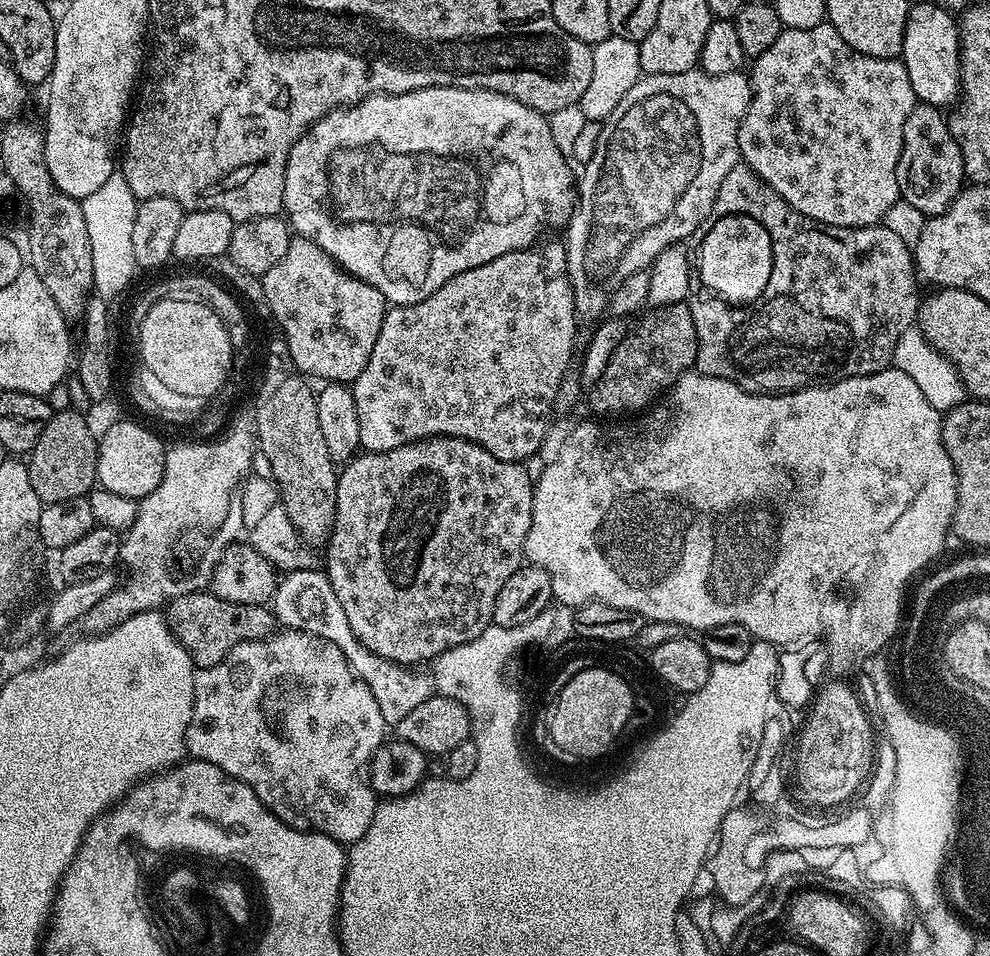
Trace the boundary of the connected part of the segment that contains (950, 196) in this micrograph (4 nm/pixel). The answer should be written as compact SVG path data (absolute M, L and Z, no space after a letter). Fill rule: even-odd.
M917 102L914 110L910 110L910 118L906 118L906 126L902 126L902 154L898 158L896 177L898 178L898 190L900 199L914 206L915 210L927 218L942 214L956 201L966 184L964 175L964 163L962 162L962 150L958 150L958 142L952 131L948 129L948 120L939 107L934 104L921 104Z

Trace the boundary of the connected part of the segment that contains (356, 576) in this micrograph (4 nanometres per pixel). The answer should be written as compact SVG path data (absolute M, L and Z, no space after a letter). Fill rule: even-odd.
M430 436L427 440L415 440L394 450L364 452L345 463L336 477L336 521L326 545L326 573L334 593L346 610L347 621L358 642L367 650L396 664L416 666L414 664L420 664L423 660L431 662L446 650L478 638L478 634L482 634L482 630L492 623L498 590L502 590L506 578L510 578L510 574L525 563L524 543L532 525L533 491L534 484L526 474L523 463L494 458L494 454L482 446L457 436Z

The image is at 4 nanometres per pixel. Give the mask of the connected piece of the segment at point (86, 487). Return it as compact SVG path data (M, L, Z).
M75 410L53 412L50 422L46 422L46 430L42 430L38 442L27 453L30 482L34 485L34 494L38 494L41 505L70 502L70 498L87 496L97 487L98 436L92 433L88 418L85 413Z

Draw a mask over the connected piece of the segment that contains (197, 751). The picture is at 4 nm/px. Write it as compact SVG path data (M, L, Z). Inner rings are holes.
M277 630L264 640L254 642L242 642L218 662L218 666L209 668L197 668L194 678L194 706L192 707L192 721L188 723L188 729L184 735L184 747L189 757L205 760L218 770L222 770L227 776L235 780L246 782L258 794L258 798L271 812L277 816L282 823L297 828L299 832L321 832L330 838L334 838L340 844L351 846L357 840L361 840L370 830L370 822L376 813L378 797L368 782L366 769L372 763L372 755L378 750L378 746L386 739L386 725L382 713L375 702L374 695L366 682L359 679L353 672L348 660L344 657L345 649L339 648L334 642L326 641L324 638L315 637L314 634L296 632L289 630ZM264 694L268 694L268 716L262 712L266 706L260 704L260 696L264 700Z

